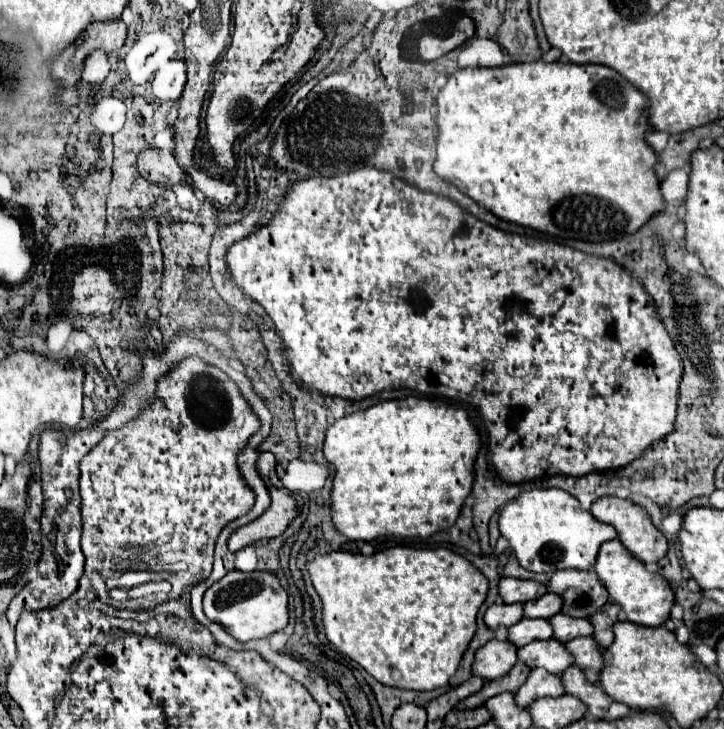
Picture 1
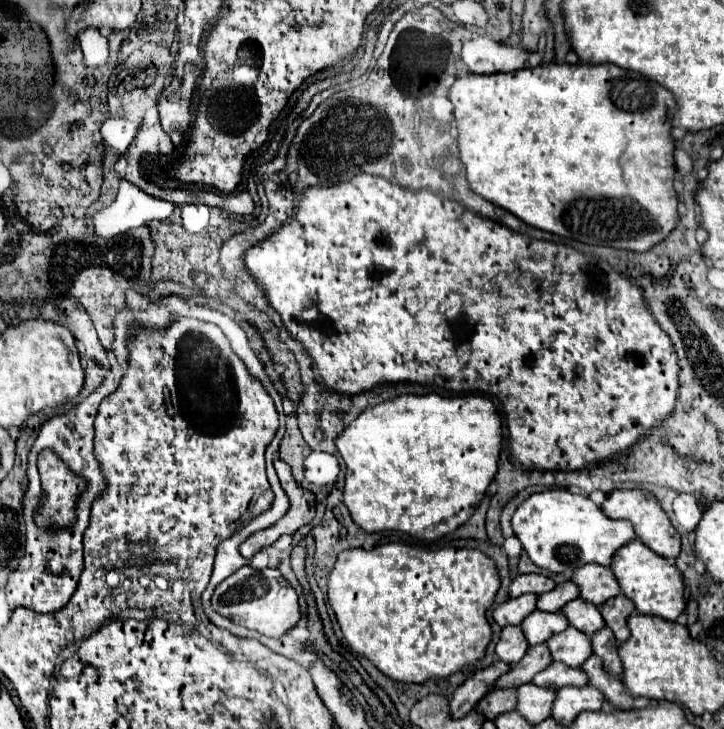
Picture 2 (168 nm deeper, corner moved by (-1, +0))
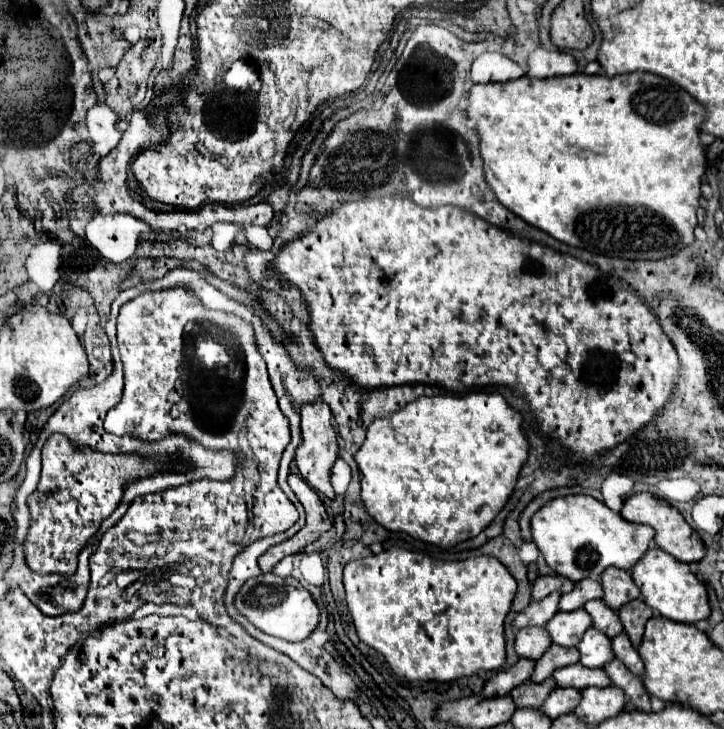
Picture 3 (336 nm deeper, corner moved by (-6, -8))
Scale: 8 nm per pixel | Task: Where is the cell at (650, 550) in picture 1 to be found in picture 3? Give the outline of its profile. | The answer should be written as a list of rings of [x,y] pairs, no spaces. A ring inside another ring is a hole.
[[[640,492],[640,494],[632,494],[630,498],[624,500],[624,506],[620,510],[622,518],[624,520],[630,520],[634,524],[648,524],[656,530],[656,536],[654,536],[654,542],[658,548],[662,548],[664,552],[668,552],[670,556],[674,556],[676,560],[680,562],[698,562],[702,556],[704,556],[704,544],[700,540],[700,536],[686,524],[686,520],[682,518],[682,514],[670,506],[666,500],[660,500],[648,492]]]

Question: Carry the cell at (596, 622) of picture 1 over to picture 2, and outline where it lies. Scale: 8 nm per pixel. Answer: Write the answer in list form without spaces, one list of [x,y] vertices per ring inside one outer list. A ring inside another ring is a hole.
[[[619,594],[611,600],[607,600],[603,606],[601,606],[601,614],[607,622],[607,626],[615,632],[615,638],[619,642],[625,642],[629,638],[629,628],[627,628],[627,618],[631,615],[635,608],[633,608],[633,602]]]

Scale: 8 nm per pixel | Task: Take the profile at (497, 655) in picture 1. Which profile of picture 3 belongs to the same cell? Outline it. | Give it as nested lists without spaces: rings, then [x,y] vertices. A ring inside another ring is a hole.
[[[522,628],[516,634],[514,640],[514,650],[520,658],[528,658],[528,660],[538,660],[546,648],[550,646],[550,636],[544,628]]]

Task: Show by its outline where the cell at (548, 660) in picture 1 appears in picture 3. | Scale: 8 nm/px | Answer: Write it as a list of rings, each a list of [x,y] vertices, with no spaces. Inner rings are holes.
[[[588,628],[578,642],[580,664],[586,668],[602,668],[602,664],[610,662],[614,654],[610,654],[610,638],[602,636],[598,630]]]

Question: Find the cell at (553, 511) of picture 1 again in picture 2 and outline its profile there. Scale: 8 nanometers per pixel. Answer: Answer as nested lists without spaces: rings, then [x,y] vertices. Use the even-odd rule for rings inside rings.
[[[561,488],[529,496],[513,516],[513,530],[529,558],[539,568],[551,572],[565,572],[569,568],[577,570],[589,562],[609,566],[613,554],[635,538],[633,524],[607,518],[589,496]]]

